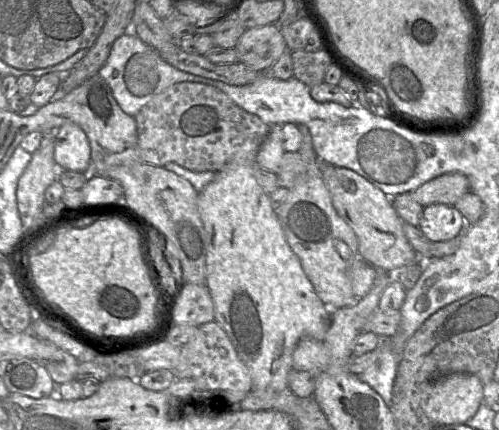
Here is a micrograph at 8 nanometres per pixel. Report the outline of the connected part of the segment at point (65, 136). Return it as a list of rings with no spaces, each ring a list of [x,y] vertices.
[[[67,122],[55,131],[54,159],[59,171],[91,169],[90,143],[79,125]]]

